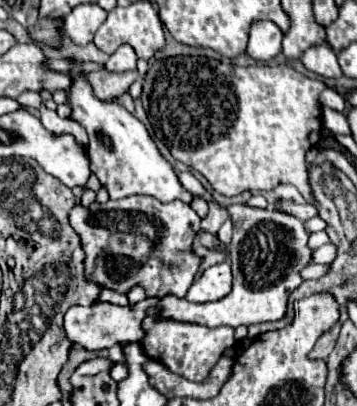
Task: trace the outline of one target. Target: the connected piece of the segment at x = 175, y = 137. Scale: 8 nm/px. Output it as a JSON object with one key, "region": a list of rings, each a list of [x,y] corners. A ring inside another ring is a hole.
{"region":[[[168,57],[150,65],[144,79],[142,103],[154,135],[168,147],[172,157],[202,173],[216,193],[232,197],[244,191],[268,191],[280,183],[292,183],[310,205],[318,205],[310,191],[304,155],[320,139],[322,113],[318,97],[322,89],[326,85],[320,79],[310,79],[288,65],[234,67],[204,57]]]}

